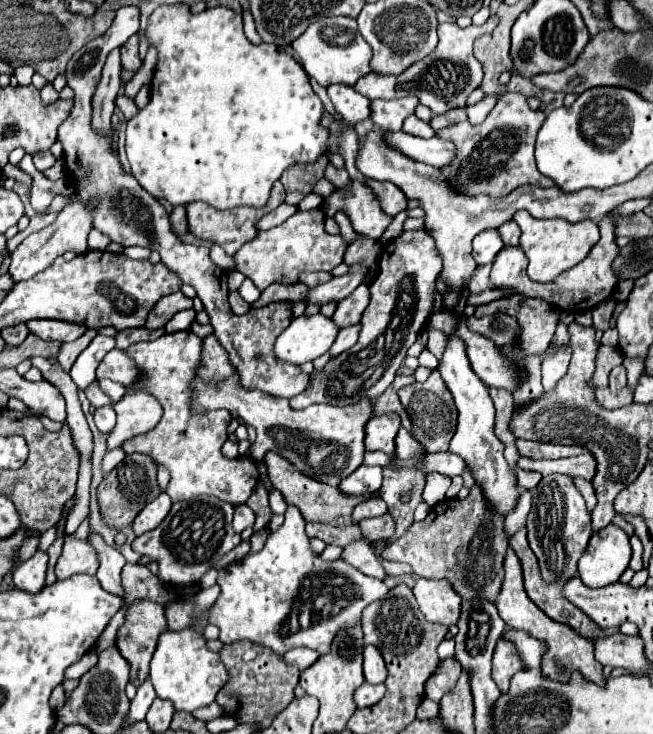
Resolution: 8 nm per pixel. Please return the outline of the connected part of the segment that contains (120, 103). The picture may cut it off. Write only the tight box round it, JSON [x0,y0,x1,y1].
[115,96,139,120]

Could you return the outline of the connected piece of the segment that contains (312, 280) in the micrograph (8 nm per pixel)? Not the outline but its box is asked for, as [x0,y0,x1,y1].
[299,272,333,288]

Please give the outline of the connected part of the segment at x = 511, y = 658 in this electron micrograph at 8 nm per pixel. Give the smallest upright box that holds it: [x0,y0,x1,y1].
[493,638,521,692]

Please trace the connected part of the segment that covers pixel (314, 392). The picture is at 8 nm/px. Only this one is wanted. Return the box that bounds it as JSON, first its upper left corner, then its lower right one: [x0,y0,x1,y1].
[289,230,441,408]

